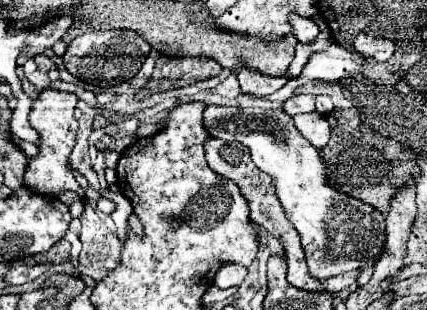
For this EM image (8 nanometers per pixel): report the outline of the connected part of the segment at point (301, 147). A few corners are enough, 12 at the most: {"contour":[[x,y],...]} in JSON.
{"contour":[[207,106],[273,178],[311,276],[381,252],[385,216],[329,186],[327,162],[269,108]]}

